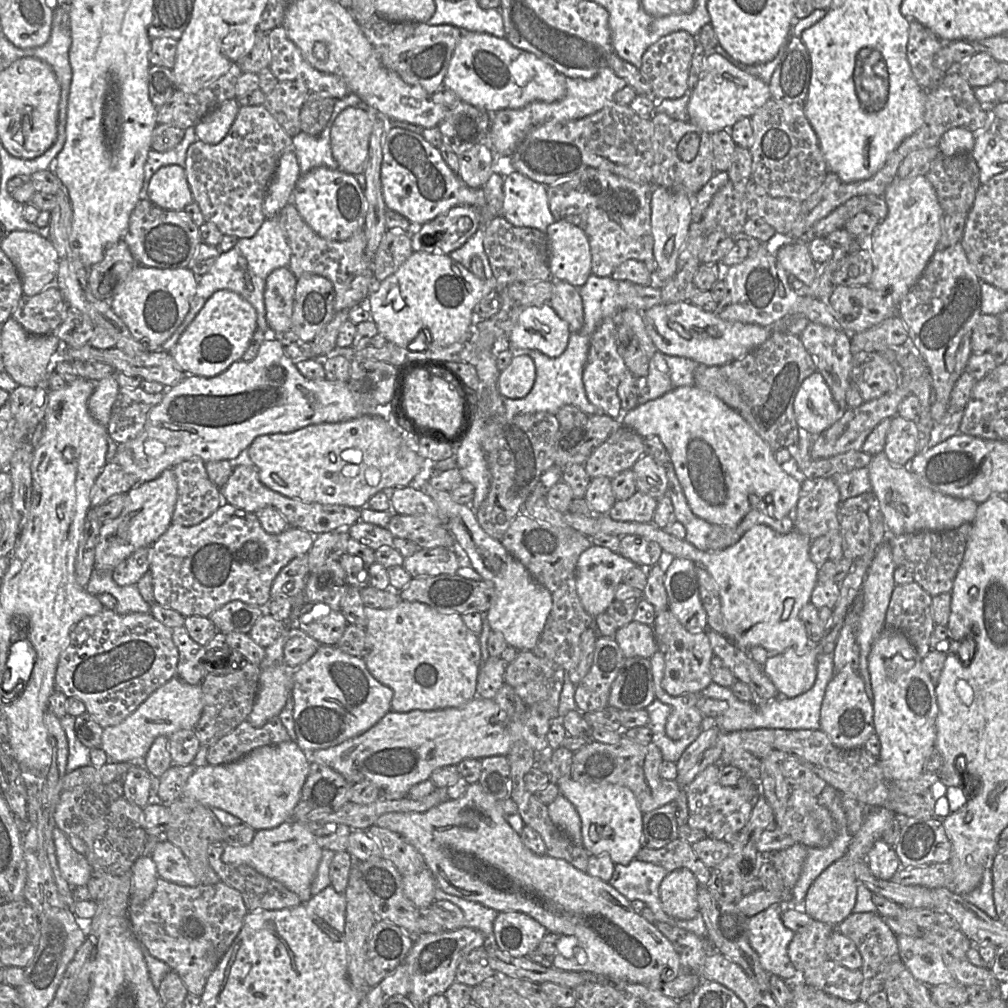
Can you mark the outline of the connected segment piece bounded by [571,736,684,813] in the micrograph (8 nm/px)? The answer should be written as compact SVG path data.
M623 736L615 744L591 742L585 744L574 752L571 777L582 784L619 784L628 787L635 795L643 813L660 808L670 802L674 802L680 791L684 789L676 780L668 780L660 777L659 769L663 761L660 749L652 742L641 744Z

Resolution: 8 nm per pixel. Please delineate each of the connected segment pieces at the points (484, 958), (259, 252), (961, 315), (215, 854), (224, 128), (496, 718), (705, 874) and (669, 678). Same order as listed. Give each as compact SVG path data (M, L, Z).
M480 947L472 950L459 963L456 971L456 982L475 987L486 978L495 975L496 972L490 966L488 950Z
M279 215L266 219L256 234L251 238L238 239L234 247L226 252L221 252L210 270L202 276L198 276L197 291L191 300L190 309L176 331L162 344L162 349L169 352L178 339L203 308L211 295L220 289L227 289L241 295L256 310L257 328L270 330L266 320L264 303L264 289L268 275L280 267L288 267L291 256L291 248L287 243L285 231Z
M961 242L943 250L937 249L921 277L897 306L897 315L907 328L909 342L916 347L928 366L934 397L947 406L947 414L951 392L955 385L953 371L958 347L963 336L972 332L981 314L980 278L970 264Z
M225 840L212 843L208 848L208 861L225 884L238 890L249 912L254 910L278 910L302 904L299 896L282 883L270 879L246 864L227 864L222 861L222 853L227 846Z
M236 98L227 100L205 115L195 126L199 140L217 144L228 134L240 109Z
M476 696L460 707L434 711L389 711L363 734L336 746L304 751L310 763L325 764L352 784L370 781L379 789L379 799L397 800L408 795L410 788L431 777L438 768L457 765L464 759L507 756L513 744L525 741L540 751L549 746L547 733L551 720L536 708L527 708L524 717L511 720L495 699Z
M679 837L660 849L650 849L650 848L642 847L638 851L635 859L662 866L665 869L667 869L669 872L680 869L680 868L687 868L695 875L698 881L698 884L700 886L708 886L708 882L711 877L712 870L708 868L697 857L697 855L695 854L692 848L692 845Z
M665 609L656 614L653 630L658 650L663 654L665 661L662 687L671 696L680 696L684 693L700 693L712 683L710 663L714 656L706 632L689 632L670 612Z

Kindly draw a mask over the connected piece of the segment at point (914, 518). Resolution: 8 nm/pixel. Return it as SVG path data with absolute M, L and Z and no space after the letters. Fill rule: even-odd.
M883 451L872 456L867 468L871 491L879 502L889 535L947 531L965 523L972 523L976 517L978 503L945 495L923 486L907 464L894 466Z

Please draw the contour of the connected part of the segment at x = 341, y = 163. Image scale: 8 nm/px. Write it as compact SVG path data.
M348 107L336 117L330 131L330 144L338 169L355 176L364 173L370 135L376 118L377 113L372 108L363 110L357 107Z

